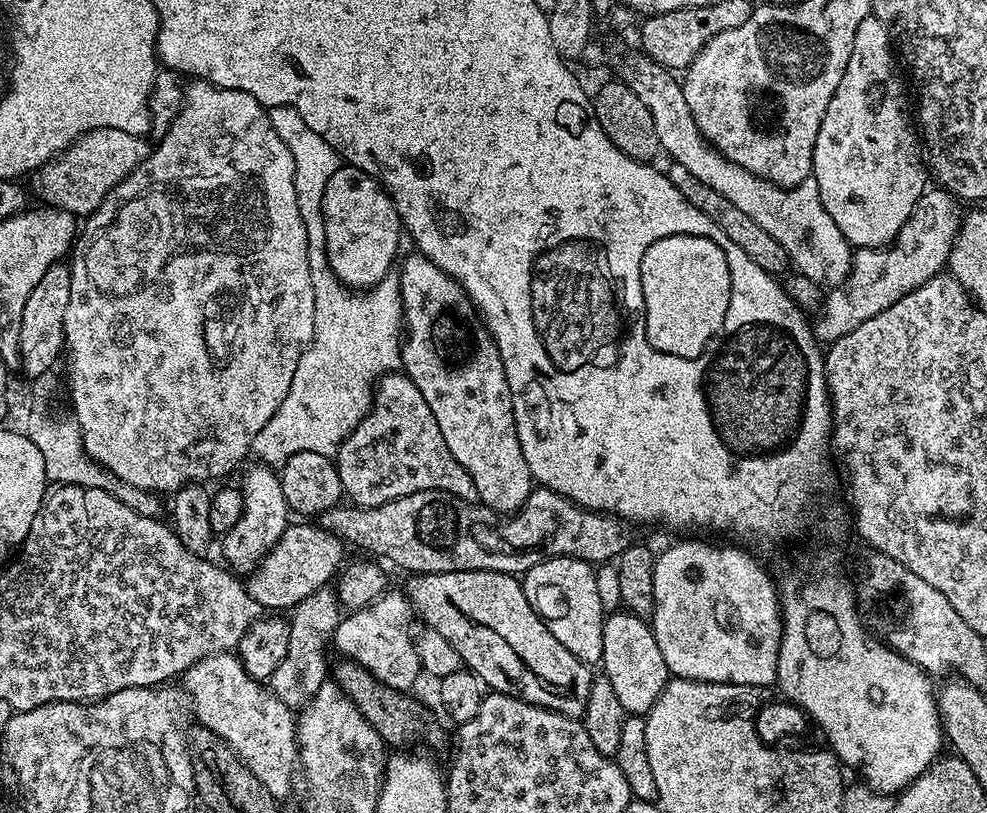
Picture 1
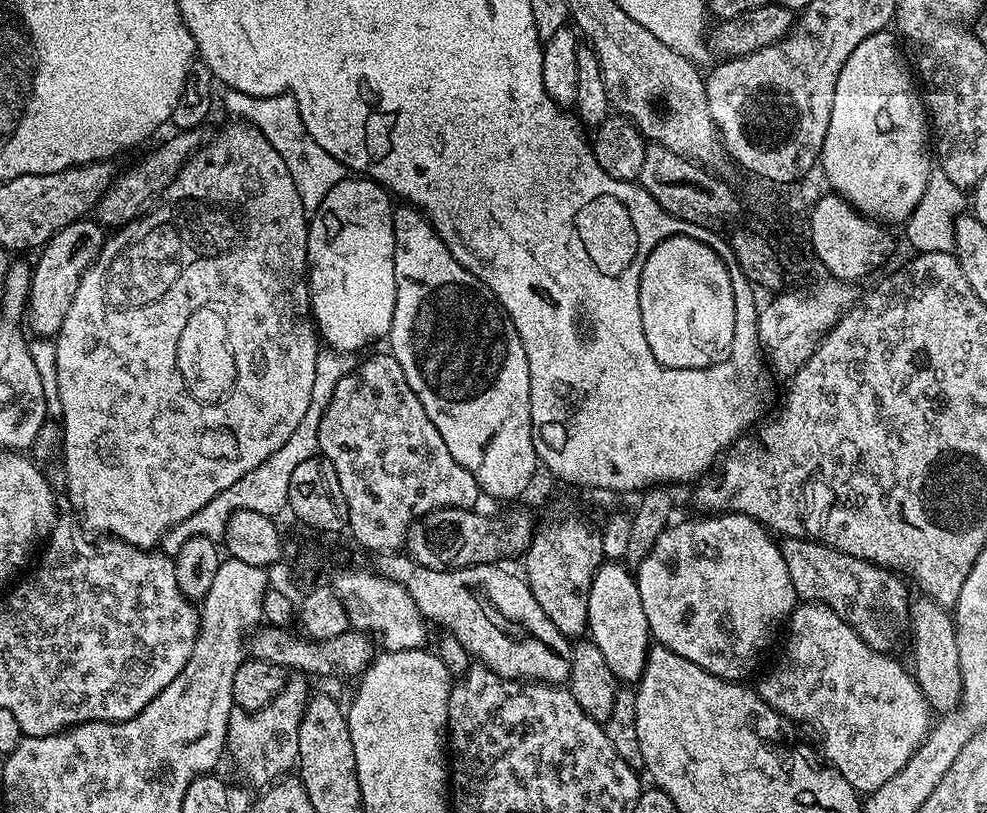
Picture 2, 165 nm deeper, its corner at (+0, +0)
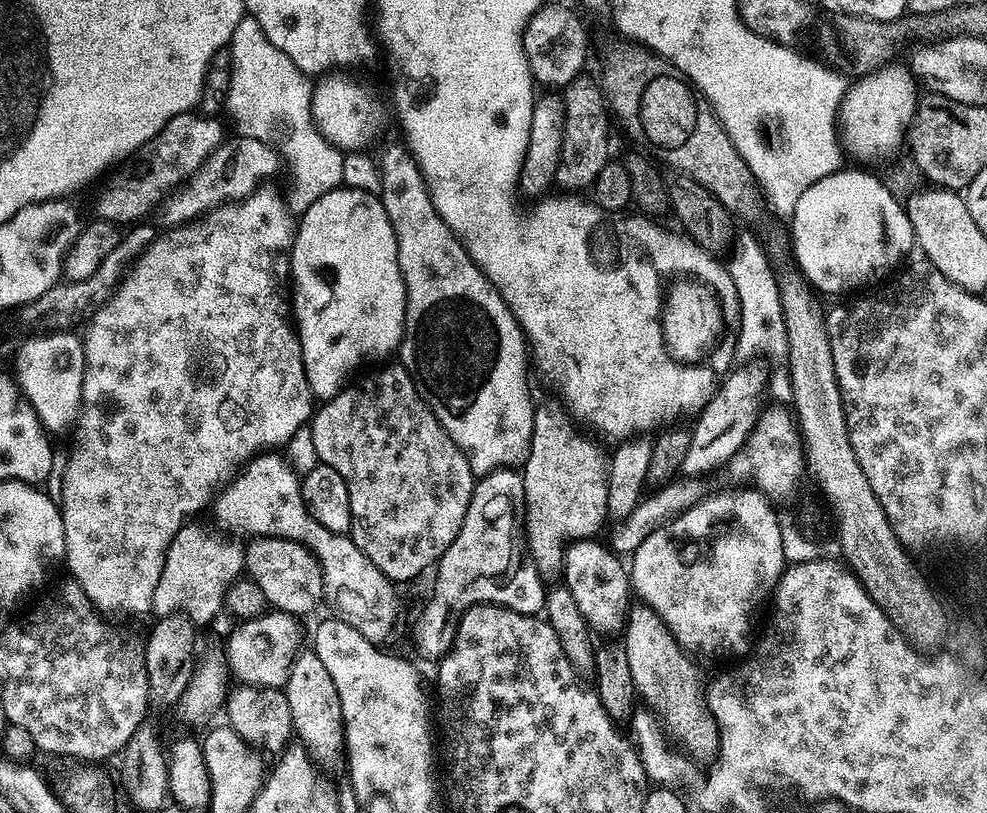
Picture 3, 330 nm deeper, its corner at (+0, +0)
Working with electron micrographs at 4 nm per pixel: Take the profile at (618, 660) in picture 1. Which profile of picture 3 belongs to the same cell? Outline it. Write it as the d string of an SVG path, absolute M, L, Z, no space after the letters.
M596 538L574 540L565 547L562 580L572 592L582 618L590 629L619 633L630 607L630 572L627 567L616 568L617 557L598 541Z

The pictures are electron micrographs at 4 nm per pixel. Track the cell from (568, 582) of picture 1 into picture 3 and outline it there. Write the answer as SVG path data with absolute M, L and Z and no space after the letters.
M544 404L532 414L532 441L528 457L522 465L525 482L524 528L527 532L528 554L541 573L548 574L564 563L566 545L574 540L586 540L597 535L596 531L609 519L607 486L609 457L588 436L576 429L577 421L567 407Z

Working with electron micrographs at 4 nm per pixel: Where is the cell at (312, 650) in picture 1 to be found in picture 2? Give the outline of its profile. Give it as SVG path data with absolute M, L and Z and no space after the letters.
M304 674L289 675L284 681L284 689L257 712L245 712L242 708L233 707L228 716L226 752L229 757L232 755L236 772L246 783L271 785L297 763L298 726L302 722L310 695L308 680L309 677Z

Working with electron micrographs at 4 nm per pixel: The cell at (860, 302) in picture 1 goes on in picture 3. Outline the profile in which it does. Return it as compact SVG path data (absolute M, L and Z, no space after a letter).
M732 380L728 385L717 387L713 397L700 409L695 417L696 425L691 425L690 450L686 450L683 475L688 478L704 478L707 472L720 468L736 451L748 443L748 436L760 417L760 384L756 380Z

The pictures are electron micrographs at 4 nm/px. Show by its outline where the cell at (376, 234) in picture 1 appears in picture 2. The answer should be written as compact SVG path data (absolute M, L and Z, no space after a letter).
M346 178L326 194L326 198L320 200L316 212L311 213L308 226L308 291L312 297L312 318L316 325L319 339L329 349L340 354L349 354L355 348L364 348L375 340L380 340L392 331L392 319L394 318L394 302L396 301L396 287L394 286L394 226L392 225L392 213L394 204L389 193L381 188L374 180L367 178Z

